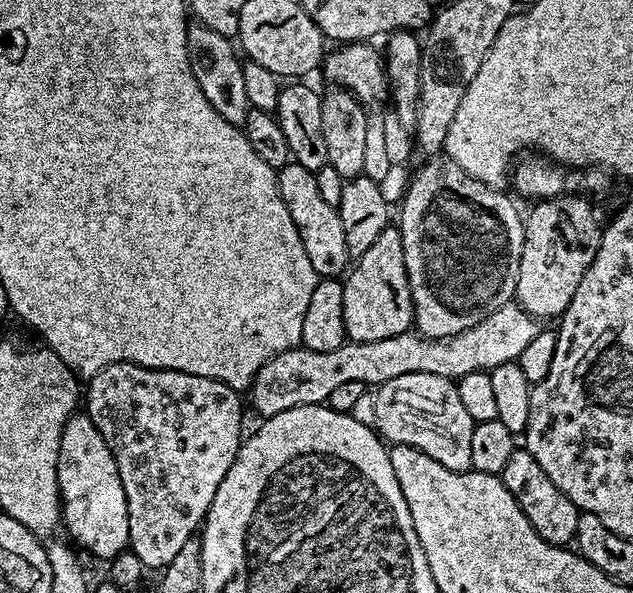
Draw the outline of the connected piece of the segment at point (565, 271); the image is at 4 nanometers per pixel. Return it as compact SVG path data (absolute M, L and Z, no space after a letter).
M584 194L552 196L548 200L533 203L533 208L523 217L524 245L522 258L518 262L518 282L514 300L531 316L563 316L564 311L570 306L570 298L574 298L574 290L578 290L578 282L582 282L582 274L586 274L590 262L594 262L594 254L598 254L605 225L602 220L600 224L600 212L588 200L591 199Z

